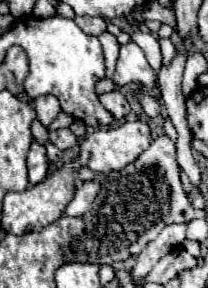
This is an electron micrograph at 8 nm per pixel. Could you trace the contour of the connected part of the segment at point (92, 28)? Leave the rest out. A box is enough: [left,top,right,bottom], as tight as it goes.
[74,16,106,36]

